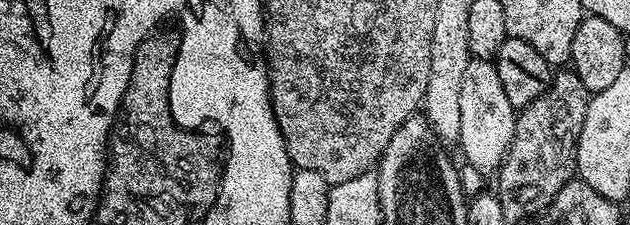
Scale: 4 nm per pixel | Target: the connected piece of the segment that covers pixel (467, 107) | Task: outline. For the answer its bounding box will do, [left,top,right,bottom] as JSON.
[459,58,517,170]

